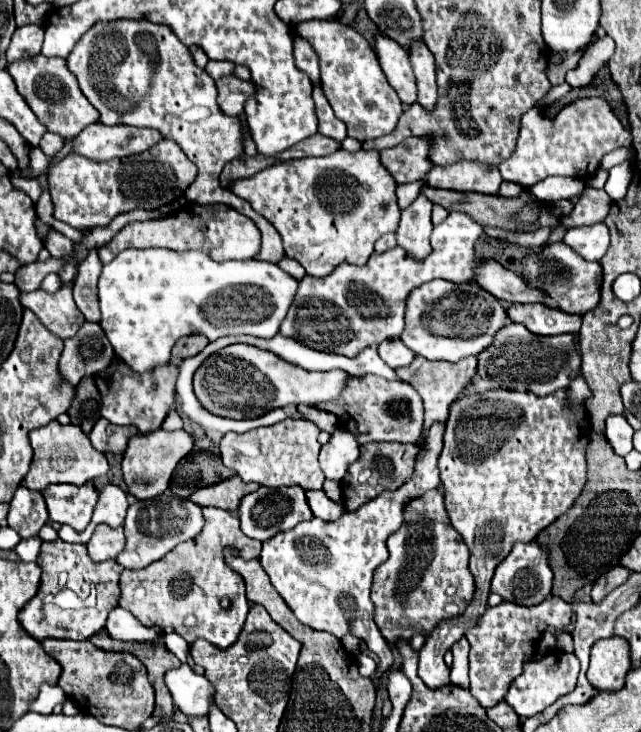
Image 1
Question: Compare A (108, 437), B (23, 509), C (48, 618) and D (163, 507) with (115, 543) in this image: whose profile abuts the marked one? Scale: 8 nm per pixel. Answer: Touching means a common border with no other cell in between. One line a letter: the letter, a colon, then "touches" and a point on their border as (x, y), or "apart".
A: apart
B: apart
C: touches (96, 561)
D: touches (125, 542)

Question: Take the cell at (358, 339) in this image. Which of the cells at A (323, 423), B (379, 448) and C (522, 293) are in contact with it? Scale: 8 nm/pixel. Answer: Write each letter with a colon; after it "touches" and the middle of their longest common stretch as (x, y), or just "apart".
A: apart
B: apart
C: touches (476, 269)

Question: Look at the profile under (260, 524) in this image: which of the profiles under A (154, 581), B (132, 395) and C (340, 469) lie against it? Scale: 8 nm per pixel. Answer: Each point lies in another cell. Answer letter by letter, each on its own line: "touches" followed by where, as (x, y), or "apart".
A: touches (245, 533)
B: apart
C: apart

